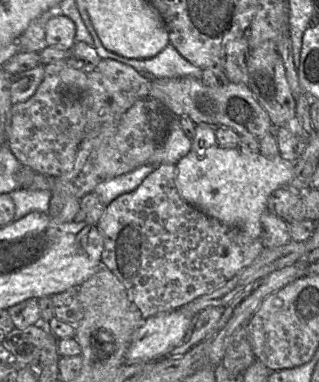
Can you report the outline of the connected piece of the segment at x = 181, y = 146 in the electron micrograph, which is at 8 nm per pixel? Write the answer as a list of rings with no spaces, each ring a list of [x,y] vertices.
[[[174,118],[168,136],[150,159],[150,164],[174,164],[187,155],[192,149],[192,139],[188,138],[182,130],[178,118]]]

